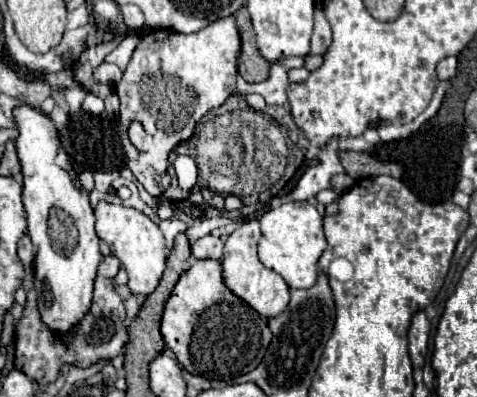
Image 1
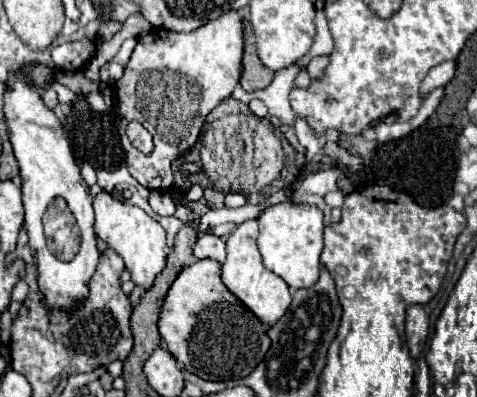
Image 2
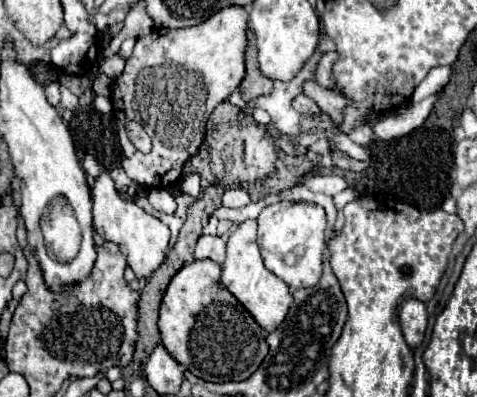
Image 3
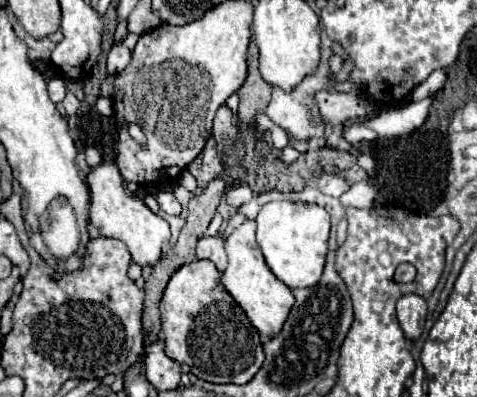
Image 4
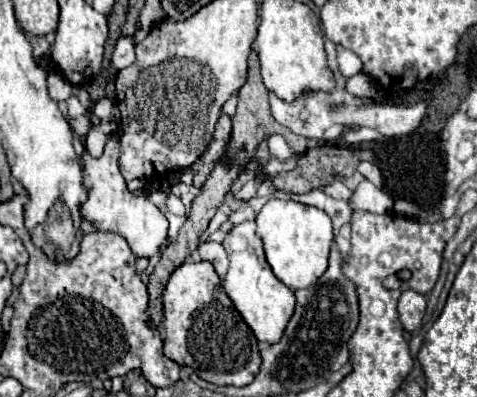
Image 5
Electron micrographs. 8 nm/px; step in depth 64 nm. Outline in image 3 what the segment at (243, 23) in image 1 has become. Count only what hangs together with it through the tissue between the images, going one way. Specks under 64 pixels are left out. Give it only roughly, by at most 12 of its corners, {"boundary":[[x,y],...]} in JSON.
{"boundary":[[248,28],[246,76],[240,92],[246,100],[272,92],[272,80],[258,68],[254,32]]}

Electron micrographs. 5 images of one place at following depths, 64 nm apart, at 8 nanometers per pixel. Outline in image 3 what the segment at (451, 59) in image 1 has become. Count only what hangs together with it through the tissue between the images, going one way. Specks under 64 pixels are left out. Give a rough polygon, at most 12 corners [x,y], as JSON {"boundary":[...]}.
{"boundary":[[436,66],[412,96],[420,102],[440,92],[450,80],[450,66]]}

